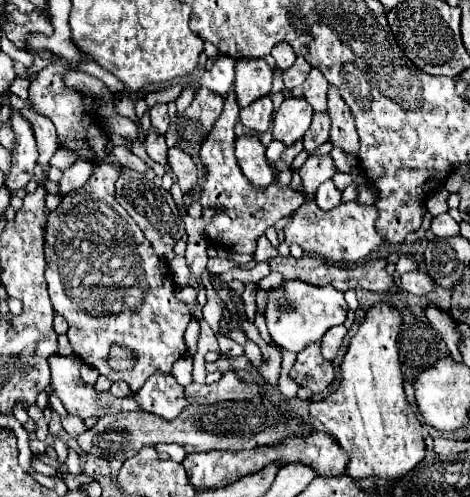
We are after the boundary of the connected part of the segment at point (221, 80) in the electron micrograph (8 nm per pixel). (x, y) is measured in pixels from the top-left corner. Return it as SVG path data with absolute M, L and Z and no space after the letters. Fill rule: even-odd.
M222 56L208 72L202 74L200 84L218 96L226 98L228 90L232 88L234 82L234 60L230 56Z

